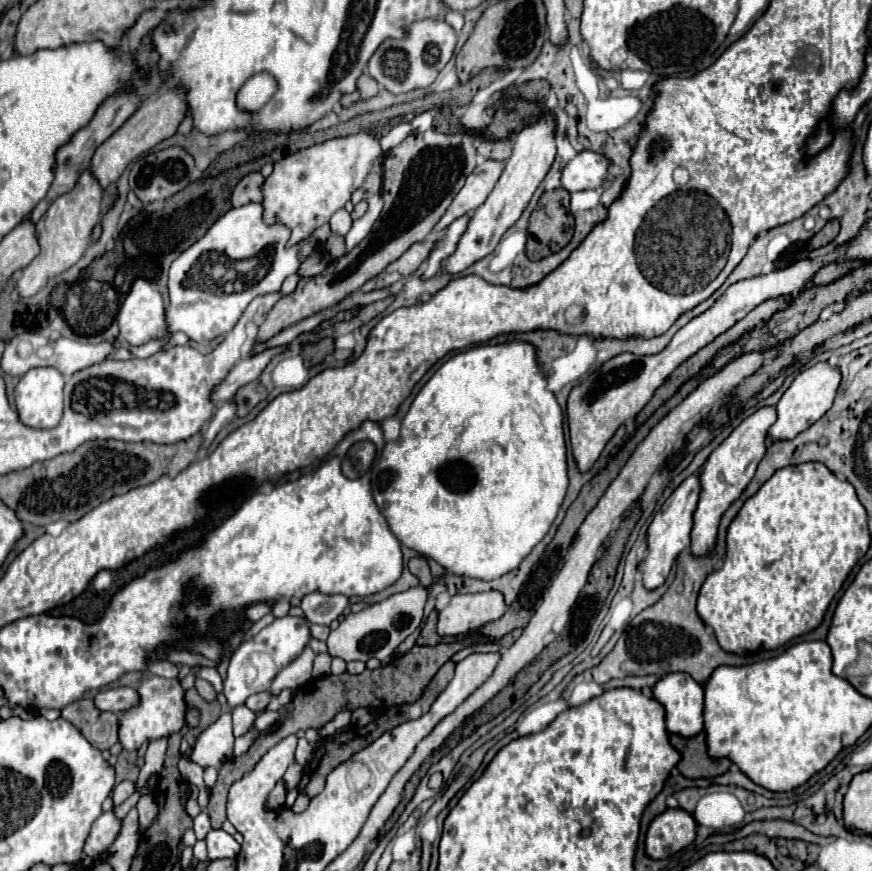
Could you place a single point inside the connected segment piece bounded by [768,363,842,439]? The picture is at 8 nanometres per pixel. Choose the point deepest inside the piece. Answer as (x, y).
(811, 394)

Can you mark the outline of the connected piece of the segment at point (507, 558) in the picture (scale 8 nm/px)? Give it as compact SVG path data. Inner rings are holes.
M512 339L506 343L496 345L476 345L466 351L460 351L452 355L446 363L440 365L440 369L428 379L428 383L420 389L416 399L412 401L406 417L402 419L402 441L390 441L382 449L380 459L372 465L372 493L374 501L384 513L392 533L396 539L420 553L422 557L434 559L438 565L442 565L448 573L458 577L470 577L480 581L492 581L508 571L516 569L522 559L542 541L542 537L548 533L552 521L558 515L558 509L564 501L566 489L568 489L568 467L566 467L566 441L564 441L564 429L562 429L562 409L554 397L554 393L546 387L546 375L542 371L542 365L536 357L538 349L520 339Z

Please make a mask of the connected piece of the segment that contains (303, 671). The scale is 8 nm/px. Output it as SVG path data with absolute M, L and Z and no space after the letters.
M306 647L302 651L302 655L288 667L284 667L276 679L272 681L272 687L270 687L270 693L276 697L280 695L280 691L284 689L290 689L290 691L296 691L298 687L302 687L304 683L308 683L312 679L312 663L314 663L314 651L310 647Z

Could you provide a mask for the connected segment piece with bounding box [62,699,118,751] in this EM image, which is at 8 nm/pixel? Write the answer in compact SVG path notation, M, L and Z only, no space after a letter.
M80 699L66 705L62 709L62 717L70 721L100 751L110 749L118 741L118 715L100 713L92 705L92 699Z

